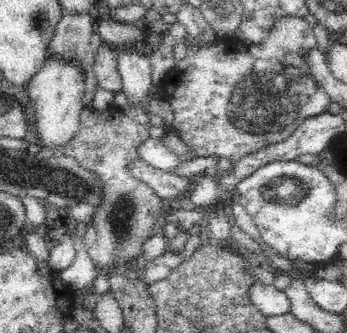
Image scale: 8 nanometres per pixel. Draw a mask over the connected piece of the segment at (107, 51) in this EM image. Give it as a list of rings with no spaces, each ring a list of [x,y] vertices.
[[[102,43],[93,63],[93,73],[99,87],[118,94],[123,89],[122,79],[117,69],[117,55],[110,46]]]

